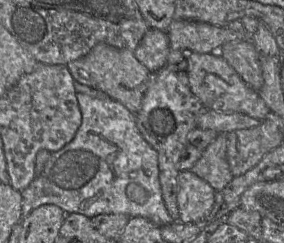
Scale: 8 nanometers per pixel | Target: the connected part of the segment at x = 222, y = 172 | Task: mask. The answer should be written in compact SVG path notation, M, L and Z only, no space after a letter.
M219 133L204 150L191 171L217 192L234 178L227 161L227 134Z

